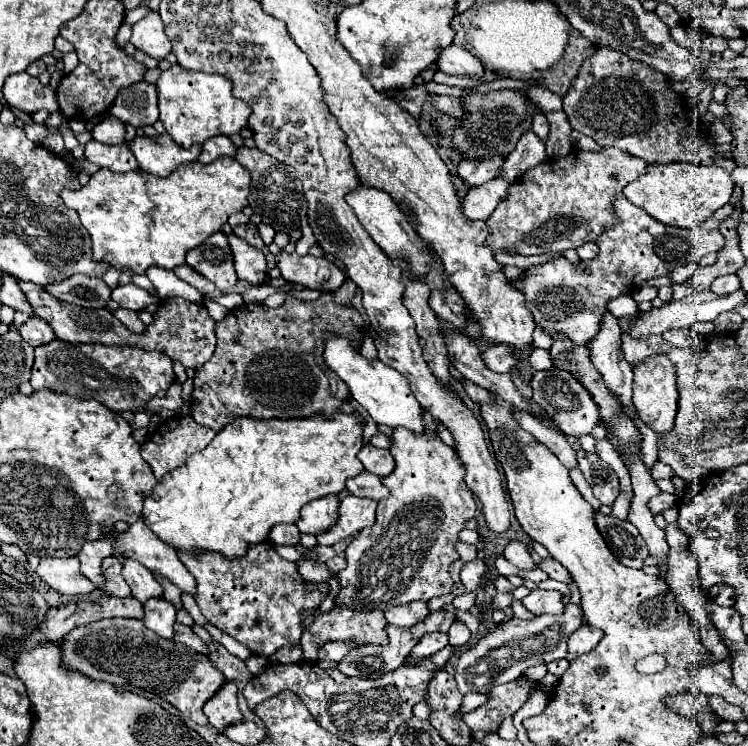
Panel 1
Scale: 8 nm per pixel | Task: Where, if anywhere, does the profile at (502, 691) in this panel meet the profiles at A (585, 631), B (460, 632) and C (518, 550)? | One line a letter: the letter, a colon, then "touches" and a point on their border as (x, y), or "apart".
A: apart
B: apart
C: apart

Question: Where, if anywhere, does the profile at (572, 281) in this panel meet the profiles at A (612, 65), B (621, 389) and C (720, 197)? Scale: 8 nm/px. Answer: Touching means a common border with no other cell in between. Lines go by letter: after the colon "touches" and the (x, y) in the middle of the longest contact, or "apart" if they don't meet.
A: apart
B: touches (599, 327)
C: touches (667, 224)

